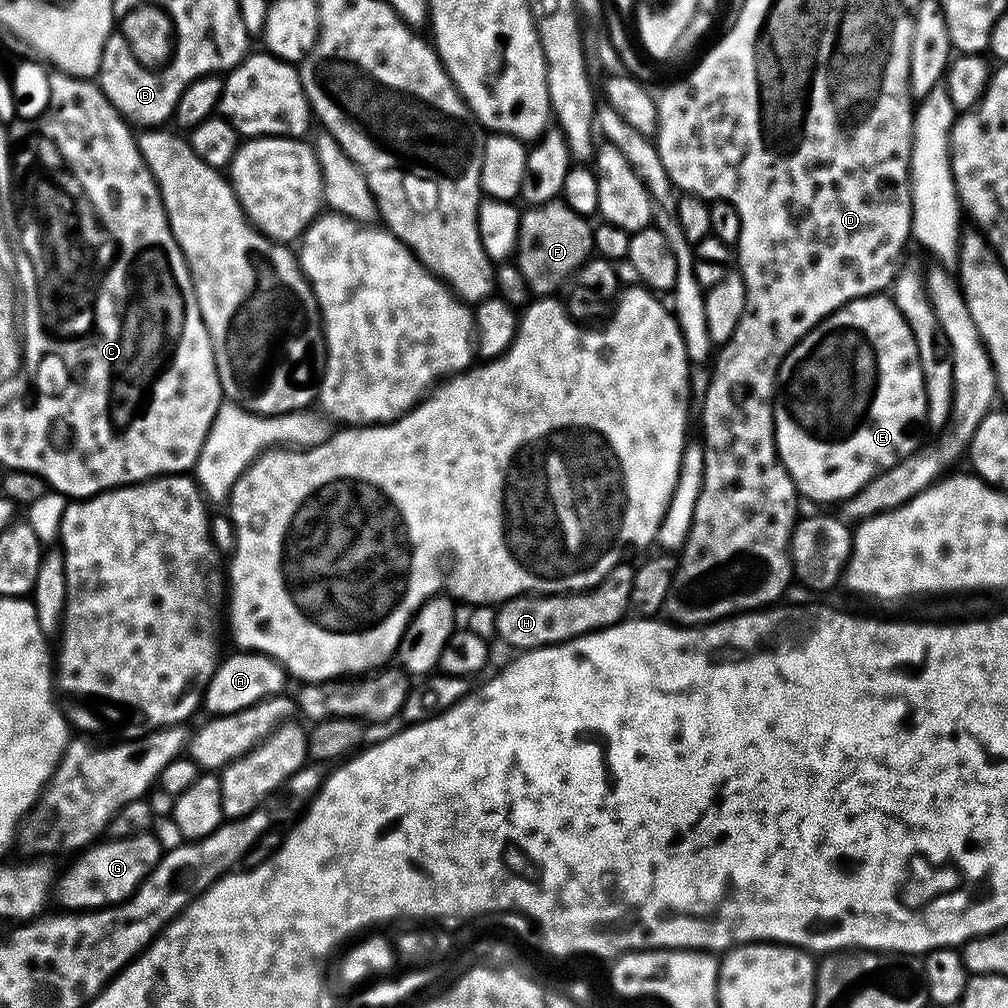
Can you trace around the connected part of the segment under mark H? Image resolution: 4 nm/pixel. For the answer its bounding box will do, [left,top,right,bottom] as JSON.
[496,562,634,650]

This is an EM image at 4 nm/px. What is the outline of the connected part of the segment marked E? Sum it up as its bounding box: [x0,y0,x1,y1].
[774,294,926,504]

